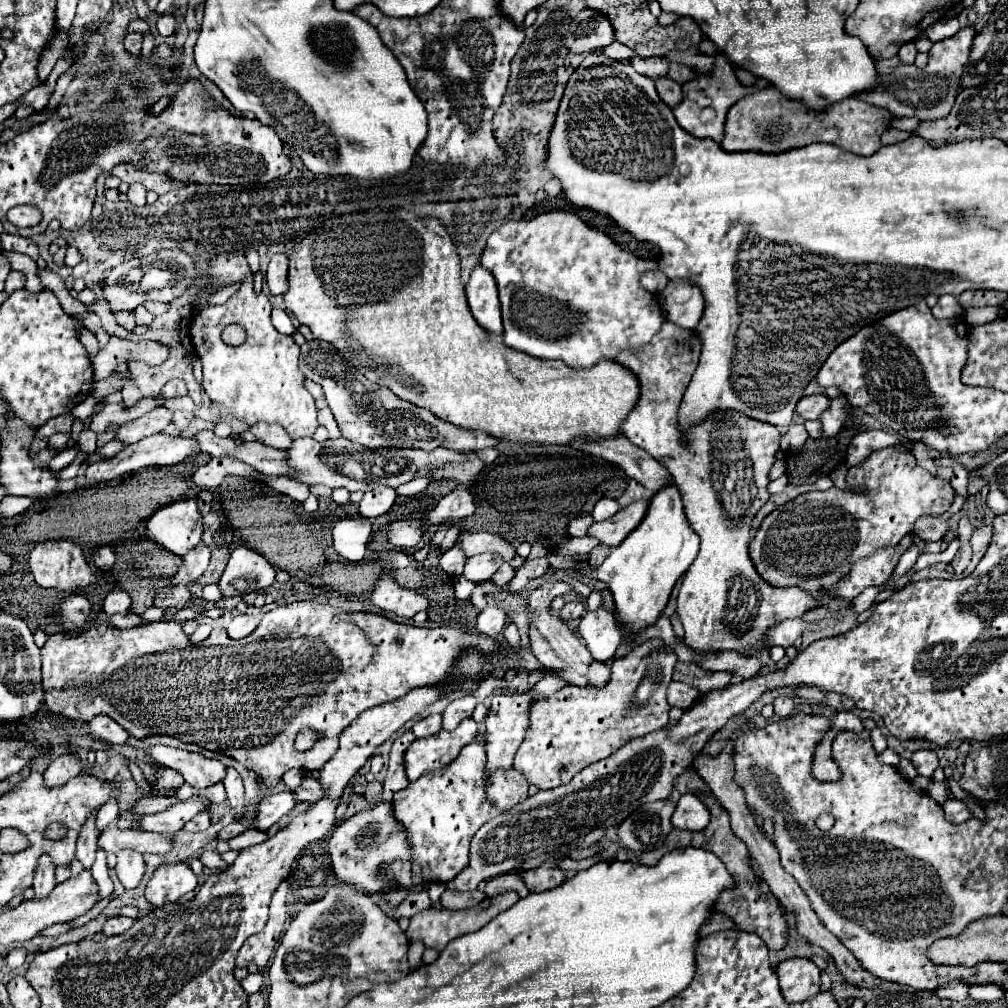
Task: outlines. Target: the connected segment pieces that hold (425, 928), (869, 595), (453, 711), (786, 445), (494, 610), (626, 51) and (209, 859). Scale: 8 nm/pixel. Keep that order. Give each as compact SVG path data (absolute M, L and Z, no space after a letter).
M505 891L503 895L495 895L495 897L485 897L479 905L471 907L471 909L425 909L421 913L415 913L411 917L411 925L407 929L407 939L409 941L417 941L421 939L425 943L425 947L433 947L437 951L443 951L445 945L465 933L471 931L479 931L483 925L487 925L491 919L495 919L501 911L509 909L511 905L515 905L519 901L519 893L517 891Z
M867 587L861 595L857 595L857 597L851 601L851 609L853 609L855 613L867 611L867 609L873 605L873 601L875 601L875 597L877 597L879 591L881 591L881 587Z
M465 695L465 697L459 697L455 701L451 701L447 705L447 709L443 711L443 729L445 731L453 731L463 719L471 717L473 709L475 709L475 697L473 695Z
M794 424L789 428L792 428L792 431L782 435L780 439L780 448L785 451L789 450L791 447L801 447L809 438L803 424Z
M487 605L479 615L477 615L477 631L489 637L497 637L507 625L507 613L505 609L497 605Z
M613 41L613 43L607 45L607 47L603 47L603 53L605 53L607 57L611 57L611 59L617 59L617 61L623 61L623 59L629 59L629 57L635 55L629 47L625 47L625 45L617 43L617 41Z
M207 849L207 851L203 851L201 853L201 863L205 865L205 867L217 867L217 869L221 869L221 871L225 871L229 864L225 862L221 855L217 853L217 851L211 851L211 849Z

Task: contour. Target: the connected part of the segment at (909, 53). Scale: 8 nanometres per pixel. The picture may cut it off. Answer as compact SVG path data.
M913 41L905 43L905 45L899 49L899 59L901 59L903 63L913 63L913 61L915 61L915 55L917 55L917 49L915 49L915 43L913 43Z

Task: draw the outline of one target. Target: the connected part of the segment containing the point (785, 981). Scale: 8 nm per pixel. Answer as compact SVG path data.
M787 959L775 969L781 995L787 1003L807 1001L819 993L819 967L811 959Z

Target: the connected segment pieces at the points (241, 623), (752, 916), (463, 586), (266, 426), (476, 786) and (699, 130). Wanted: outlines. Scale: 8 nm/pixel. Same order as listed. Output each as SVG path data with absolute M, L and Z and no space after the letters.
M237 615L227 627L227 635L231 639L243 639L243 637L251 635L255 627L257 627L257 623L255 623L255 619L251 615Z
M697 793L697 795L701 797L701 801L707 805L707 809L711 813L709 825L701 831L679 831L679 829L675 829L667 837L667 847L663 843L663 847L659 847L657 851L646 851L631 859L631 861L647 866L655 866L665 855L665 851L673 851L673 849L681 849L681 847L699 847L699 849L707 849L707 851L715 853L719 859L723 859L725 867L729 869L731 877L735 879L735 889L733 891L723 891L717 897L717 901L713 905L713 911L721 911L727 917L731 917L733 923L735 923L735 927L733 927L735 931L755 933L765 941L765 945L769 949L777 949L777 951L783 949L787 945L787 929L789 929L785 909L779 905L779 899L769 891L769 887L759 887L759 877L755 875L755 869L751 865L751 857L749 857L747 847L731 831L729 813L719 805L719 801L713 795L703 795L703 793Z
M460 577L454 583L455 596L461 600L467 600L470 597L470 594L474 590L476 584L472 581L469 581L463 577Z
M259 422L251 427L251 432L259 441L276 449L289 449L293 439L284 428L277 423Z
M475 737L453 763L439 771L423 773L415 783L409 783L393 797L393 815L403 823L413 849L413 885L453 881L467 867L469 845L477 829L501 813L485 799L483 769L487 757L483 741L483 737Z
M723 53L715 55L715 71L713 75L697 75L697 79L689 81L683 85L683 101L673 109L673 115L677 119L677 123L691 133L697 139L713 139L715 143L721 143L723 139L723 125L725 125L725 115L729 111L729 107L739 101L741 97L757 91L757 89L765 89L771 83L767 83L765 79L757 79L755 85L745 87L737 81L735 77L735 69L731 67L731 63L727 61L727 57Z

